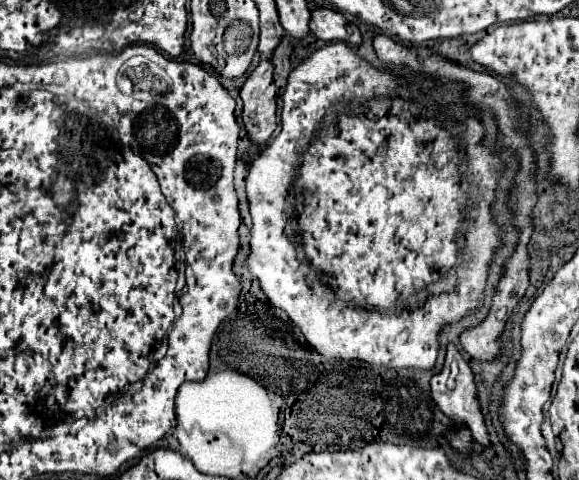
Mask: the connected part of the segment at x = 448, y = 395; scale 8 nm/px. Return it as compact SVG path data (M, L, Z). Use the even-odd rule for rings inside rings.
M452 343L448 345L444 369L442 369L438 375L434 375L434 377L432 377L430 385L432 385L432 399L436 401L438 409L440 409L448 419L452 419L456 425L462 425L462 427L470 429L470 433L472 433L472 437L474 437L474 441L476 441L476 443L480 443L480 445L488 447L488 445L490 445L490 437L488 437L488 429L486 429L484 415L482 415L482 411L480 411L478 387L476 387L476 383L474 383L474 373L472 373L472 369L468 367L466 359L458 353L456 345L452 345ZM452 361L456 361L456 363L458 363L458 367L460 367L460 373L458 373L458 377L456 377L456 389L454 389L454 391L450 391L450 389L446 387L446 379L448 379L448 375L450 375L450 363L452 363Z

